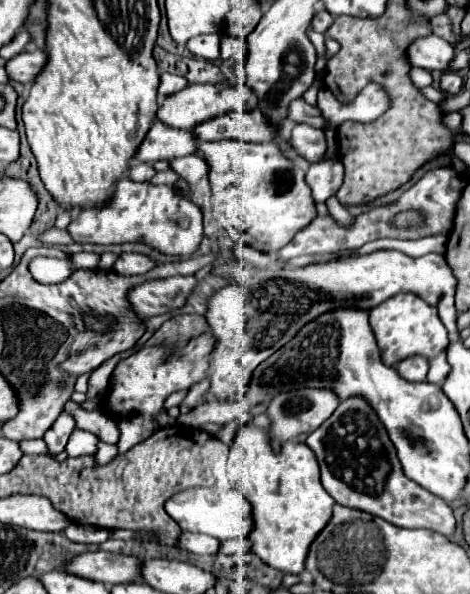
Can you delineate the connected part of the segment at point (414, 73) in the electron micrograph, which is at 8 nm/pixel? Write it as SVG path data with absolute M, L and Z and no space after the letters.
M414 67L414 69L410 71L410 79L414 81L414 85L416 85L418 89L432 83L432 75L430 75L426 69L418 69L418 67Z

